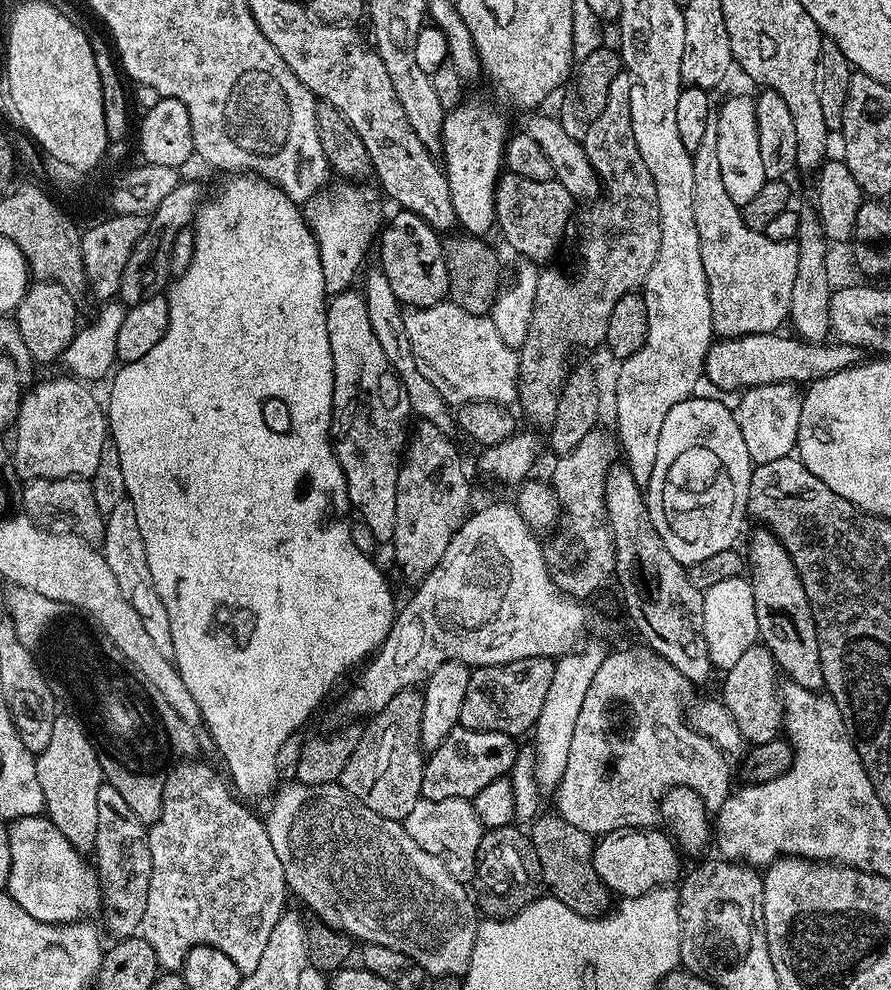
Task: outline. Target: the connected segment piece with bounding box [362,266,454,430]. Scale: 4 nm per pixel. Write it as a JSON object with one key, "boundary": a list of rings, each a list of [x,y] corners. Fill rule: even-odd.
{"boundary":[[[372,266],[367,272],[368,269],[362,276],[362,284],[364,280],[362,291],[366,310],[370,313],[370,326],[374,329],[374,336],[378,338],[378,346],[382,346],[382,351],[386,353],[386,362],[392,367],[392,371],[406,390],[406,398],[410,402],[412,412],[421,420],[434,422],[434,426],[443,430],[450,429],[449,427],[453,427],[454,424],[450,405],[442,398],[442,394],[438,394],[438,390],[434,390],[434,382],[430,382],[430,378],[426,378],[422,370],[418,370],[418,362],[414,362],[414,350],[410,350],[410,338],[406,335],[405,309],[394,294],[394,290],[390,290],[390,278],[386,278],[386,274],[379,266]]]}

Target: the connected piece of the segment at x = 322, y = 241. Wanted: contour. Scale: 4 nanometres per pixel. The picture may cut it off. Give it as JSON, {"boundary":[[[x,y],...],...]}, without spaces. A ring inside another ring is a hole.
{"boundary":[[[340,182],[329,196],[319,197],[320,205],[313,210],[312,216],[310,212],[310,227],[316,235],[325,293],[346,292],[355,285],[352,284],[355,280],[357,283],[368,243],[377,239],[382,227],[380,208],[376,205],[377,189],[364,187],[368,186],[360,182]]]}

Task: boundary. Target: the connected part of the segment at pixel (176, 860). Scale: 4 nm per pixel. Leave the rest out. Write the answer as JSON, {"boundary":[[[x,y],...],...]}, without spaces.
{"boundary":[[[188,758],[177,768],[169,767],[164,781],[164,797],[162,798],[162,810],[158,818],[148,828],[148,845],[150,846],[150,890],[146,894],[146,910],[142,914],[139,935],[143,936],[150,946],[154,946],[157,965],[164,970],[180,970],[184,967],[186,954],[194,946],[199,944],[209,944],[212,948],[222,950],[234,966],[238,966],[241,974],[247,974],[258,970],[258,962],[262,958],[262,949],[266,946],[266,941],[274,931],[274,926],[278,926],[278,918],[286,910],[284,896],[289,895],[288,884],[284,881],[282,874],[282,862],[274,854],[274,846],[270,846],[270,834],[264,829],[264,821],[258,815],[250,812],[245,803],[242,803],[234,795],[233,789],[226,783],[225,777],[220,776],[208,764],[199,764],[199,759]]]}

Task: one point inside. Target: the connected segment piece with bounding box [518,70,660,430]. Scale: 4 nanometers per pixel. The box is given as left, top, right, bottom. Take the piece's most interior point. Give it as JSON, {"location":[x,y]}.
{"location":[617,239]}

